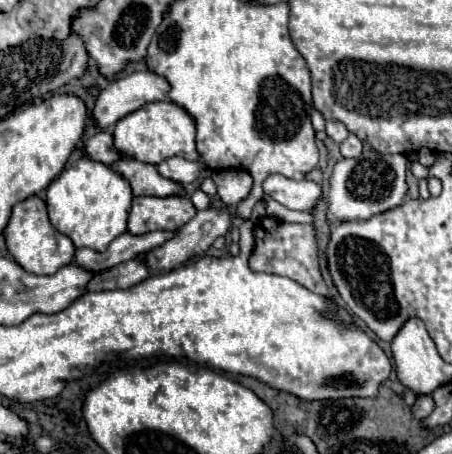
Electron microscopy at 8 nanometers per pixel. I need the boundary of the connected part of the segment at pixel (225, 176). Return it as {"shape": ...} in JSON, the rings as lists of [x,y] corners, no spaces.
{"shape":[[[239,169],[215,171],[211,177],[217,185],[217,195],[229,207],[235,207],[241,199],[245,199],[253,185],[251,175],[247,171],[239,171]]]}

